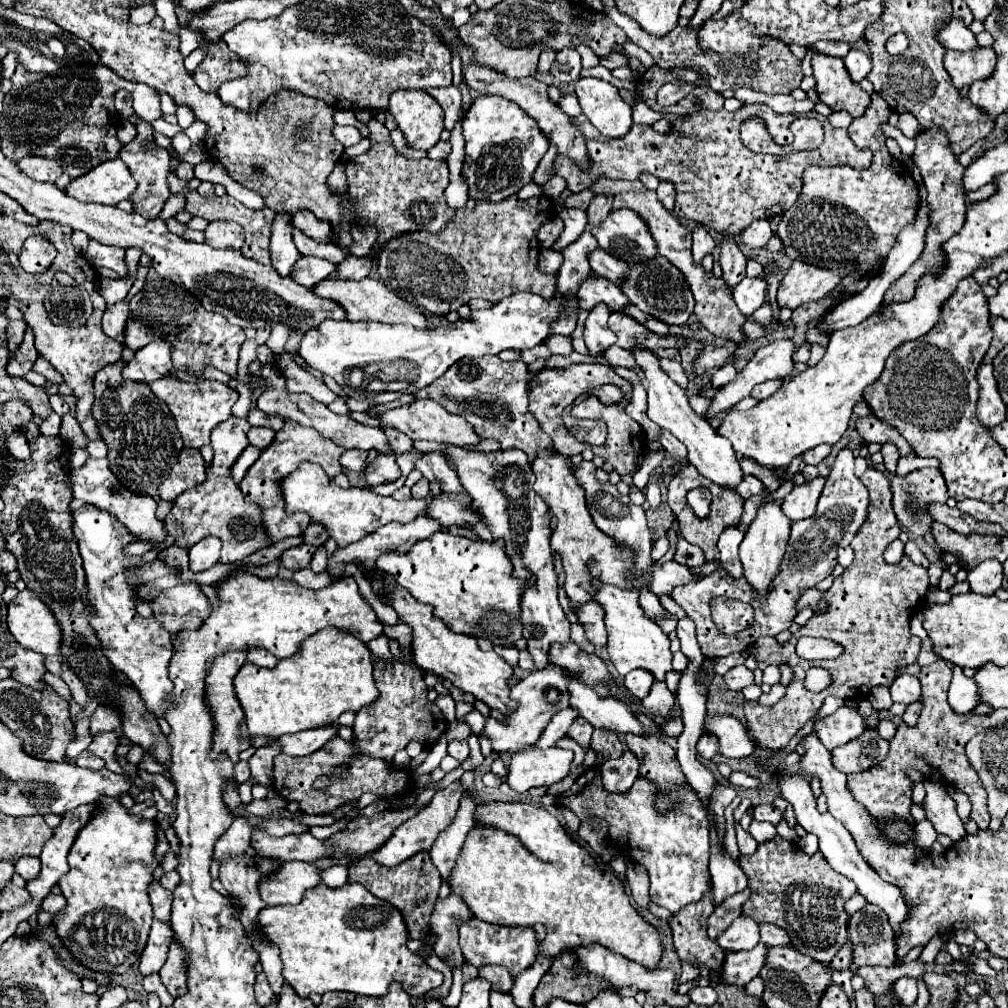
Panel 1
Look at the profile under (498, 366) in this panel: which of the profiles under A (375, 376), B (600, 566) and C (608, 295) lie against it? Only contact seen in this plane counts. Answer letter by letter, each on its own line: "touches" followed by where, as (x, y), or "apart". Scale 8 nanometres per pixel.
A: touches (451, 365)
B: touches (539, 451)
C: apart

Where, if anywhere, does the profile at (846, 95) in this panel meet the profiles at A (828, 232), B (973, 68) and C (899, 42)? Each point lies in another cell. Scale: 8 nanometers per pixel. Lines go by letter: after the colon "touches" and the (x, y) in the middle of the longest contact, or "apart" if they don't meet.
A: touches (866, 110)
B: apart
C: apart

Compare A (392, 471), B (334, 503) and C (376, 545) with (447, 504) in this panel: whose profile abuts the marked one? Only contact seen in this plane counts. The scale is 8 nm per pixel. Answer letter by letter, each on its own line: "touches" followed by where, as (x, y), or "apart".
A: apart
B: touches (431, 498)
C: touches (435, 520)

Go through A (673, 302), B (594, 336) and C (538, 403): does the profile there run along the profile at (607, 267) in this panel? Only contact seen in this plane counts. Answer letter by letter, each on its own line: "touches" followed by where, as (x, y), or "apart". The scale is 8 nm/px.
A: touches (626, 277)
B: apart
C: apart

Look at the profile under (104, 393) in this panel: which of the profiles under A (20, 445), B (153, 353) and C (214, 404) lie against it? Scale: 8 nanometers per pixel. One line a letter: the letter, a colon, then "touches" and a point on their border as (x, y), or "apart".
A: apart
B: touches (129, 379)
C: touches (170, 411)

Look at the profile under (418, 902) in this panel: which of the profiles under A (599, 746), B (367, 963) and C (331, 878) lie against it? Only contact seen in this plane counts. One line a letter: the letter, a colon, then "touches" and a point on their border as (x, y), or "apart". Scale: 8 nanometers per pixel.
A: apart
B: touches (386, 901)
C: touches (348, 874)

